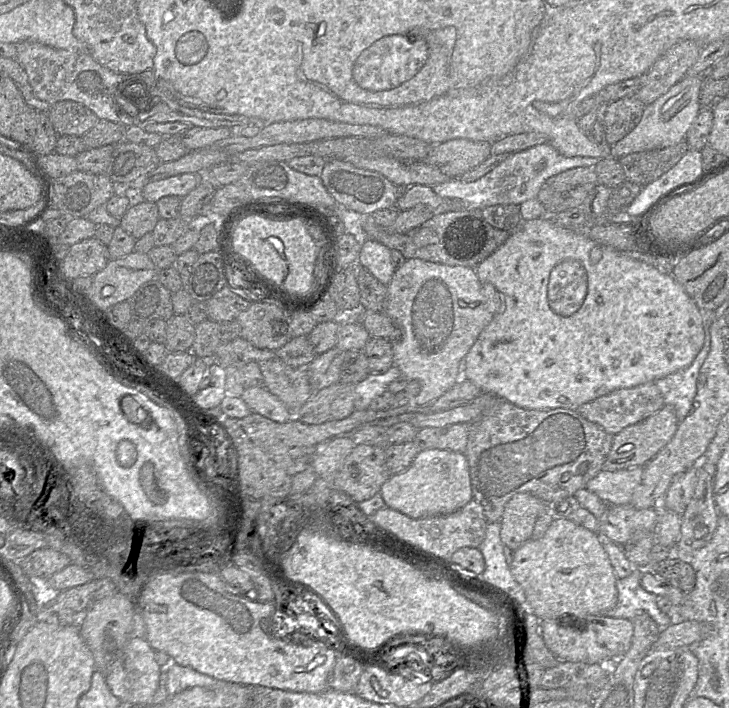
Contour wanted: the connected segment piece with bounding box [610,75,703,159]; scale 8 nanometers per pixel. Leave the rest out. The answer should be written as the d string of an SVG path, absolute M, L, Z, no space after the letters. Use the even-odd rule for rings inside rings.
M686 75L664 95L653 103L646 105L637 126L624 138L611 146L610 156L619 159L631 153L661 149L685 140L686 133L702 109L699 100L702 84L702 77Z

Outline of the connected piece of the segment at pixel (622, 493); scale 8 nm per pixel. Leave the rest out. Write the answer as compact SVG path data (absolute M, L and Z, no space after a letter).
M642 466L618 471L601 470L587 482L585 488L608 505L628 505L642 480L642 474Z

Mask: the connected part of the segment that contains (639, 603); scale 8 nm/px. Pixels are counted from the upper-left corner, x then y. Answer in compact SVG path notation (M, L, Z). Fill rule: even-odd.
M634 568L629 576L617 579L617 603L605 616L632 620L634 616L646 612L660 628L666 628L671 624L671 618L657 606L657 596L642 587L644 572L647 572L645 568Z

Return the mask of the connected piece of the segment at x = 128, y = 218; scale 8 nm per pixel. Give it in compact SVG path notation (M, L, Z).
M144 201L128 208L119 227L136 240L152 232L159 219L157 204Z

